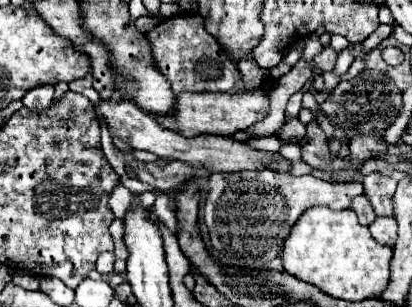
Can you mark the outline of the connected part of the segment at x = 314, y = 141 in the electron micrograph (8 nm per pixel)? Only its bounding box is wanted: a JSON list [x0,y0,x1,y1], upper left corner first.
[302,121,348,171]

